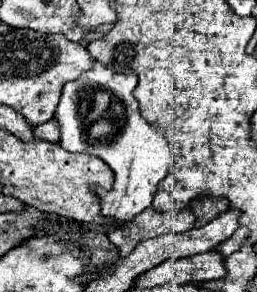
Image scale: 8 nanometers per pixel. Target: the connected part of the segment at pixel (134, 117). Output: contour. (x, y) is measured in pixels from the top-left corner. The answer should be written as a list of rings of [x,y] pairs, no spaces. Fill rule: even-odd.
[[[94,62],[94,66],[86,70],[80,78],[66,82],[66,86],[62,88],[56,112],[54,112],[54,118],[60,126],[60,146],[66,148],[68,152],[96,154],[114,172],[114,184],[110,192],[98,186],[92,188],[94,194],[98,194],[98,200],[102,206],[100,214],[112,220],[114,226],[130,222],[144,208],[152,206],[158,184],[168,174],[168,164],[171,164],[173,160],[171,156],[174,156],[166,140],[162,140],[158,128],[150,126],[140,116],[138,102],[132,96],[132,90],[136,88],[136,84],[138,84],[136,74],[120,74],[102,66],[102,62]],[[98,90],[110,96],[110,104],[102,120],[86,124],[80,116],[80,108],[82,108],[80,98],[88,98],[86,104],[90,112],[92,98],[98,96]]]

